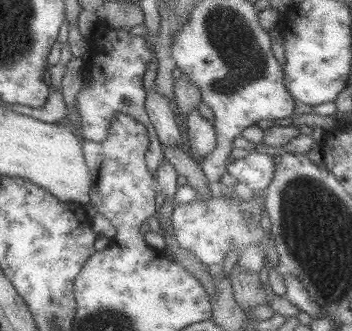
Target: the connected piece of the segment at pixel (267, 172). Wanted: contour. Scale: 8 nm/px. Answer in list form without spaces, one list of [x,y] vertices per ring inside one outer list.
[[[258,149],[250,151],[243,159],[227,162],[227,173],[240,183],[244,183],[253,194],[263,192],[274,176],[272,150]]]

